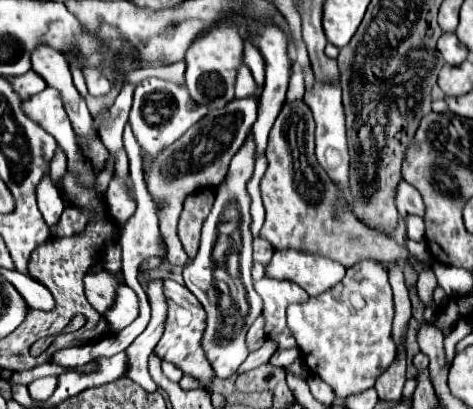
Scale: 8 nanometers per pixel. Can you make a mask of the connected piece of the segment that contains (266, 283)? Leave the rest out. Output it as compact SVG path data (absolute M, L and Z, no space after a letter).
M262 278L254 282L256 292L264 300L264 332L268 338L278 342L278 348L294 348L296 340L286 326L286 308L292 302L306 302L310 296L304 294L294 282L280 282L276 278Z

